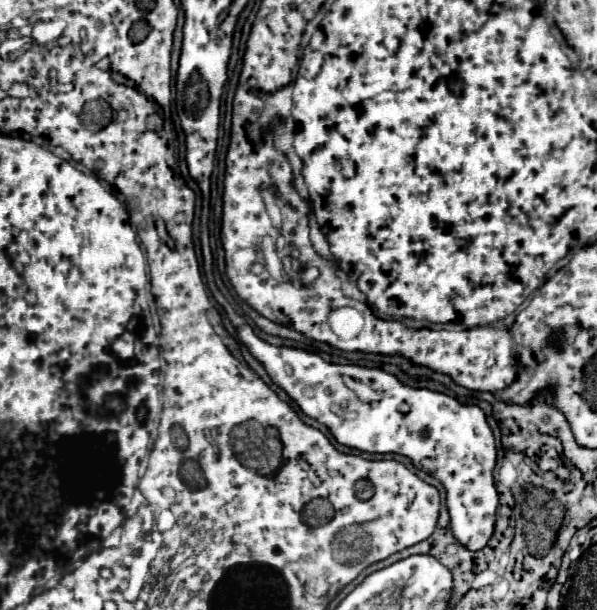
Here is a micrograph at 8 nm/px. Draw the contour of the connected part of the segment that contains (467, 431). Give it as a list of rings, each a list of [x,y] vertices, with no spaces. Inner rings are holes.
[[[236,317],[230,319],[234,319],[236,327],[242,327],[238,338],[245,346],[249,345],[250,353],[266,367],[274,383],[280,385],[306,415],[324,423],[338,443],[368,453],[406,455],[414,465],[420,465],[422,459],[434,459],[438,479],[446,489],[446,505],[454,537],[470,551],[480,551],[488,545],[498,509],[498,491],[492,475],[496,465],[496,443],[480,407],[462,405],[454,397],[426,387],[408,387],[382,369],[362,369],[362,366],[354,365],[336,367],[316,353],[273,346],[259,338],[248,324],[244,325],[244,321],[238,321]],[[345,375],[376,385],[382,399],[373,403],[360,401],[354,391],[344,385]]]

